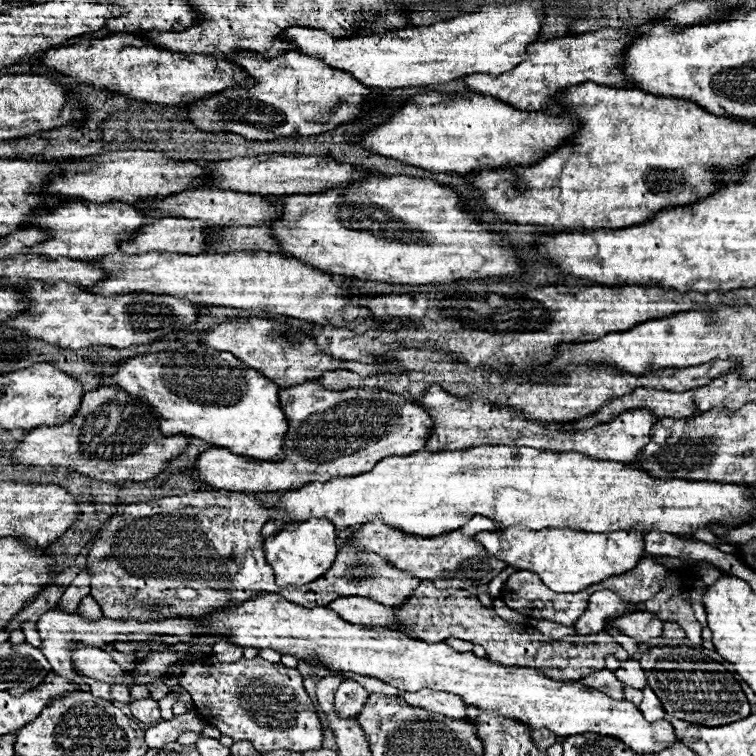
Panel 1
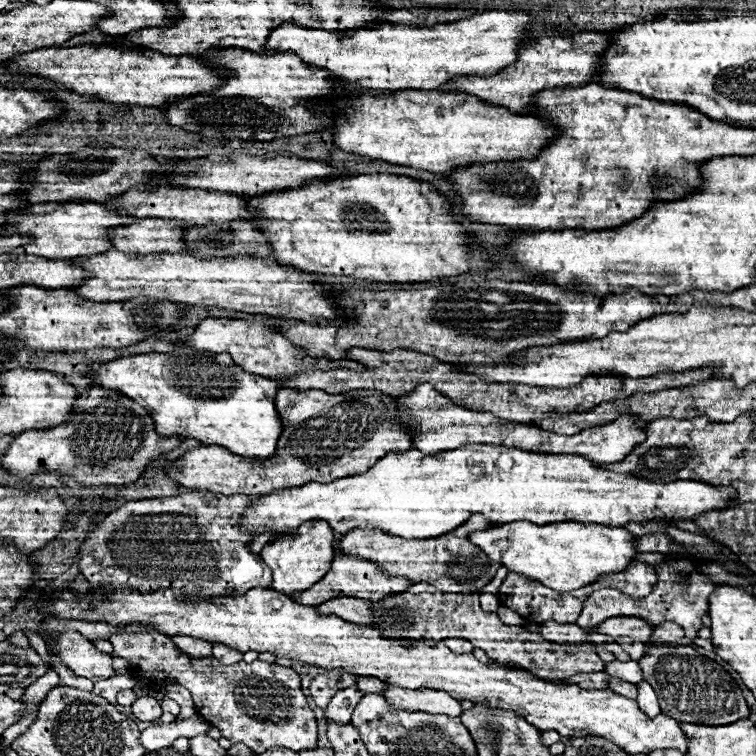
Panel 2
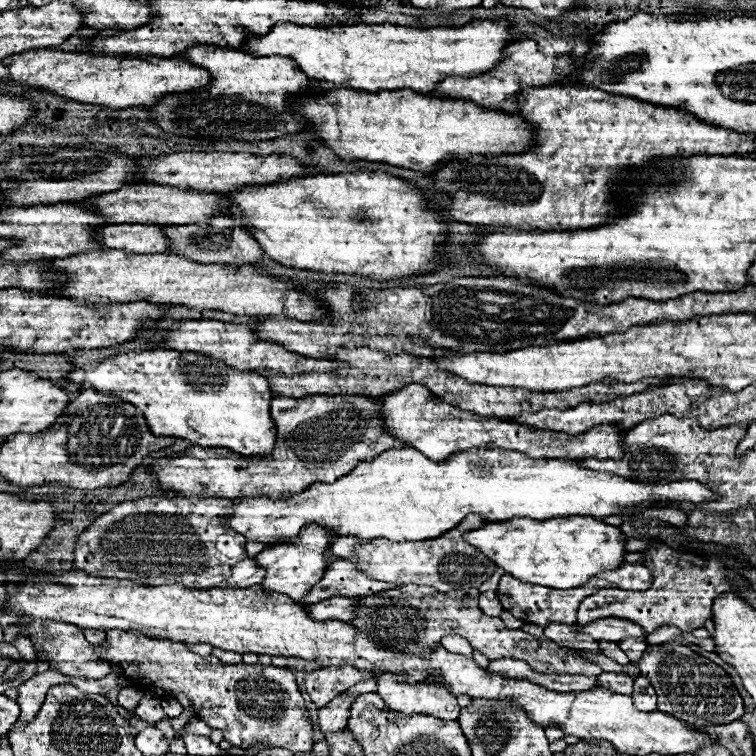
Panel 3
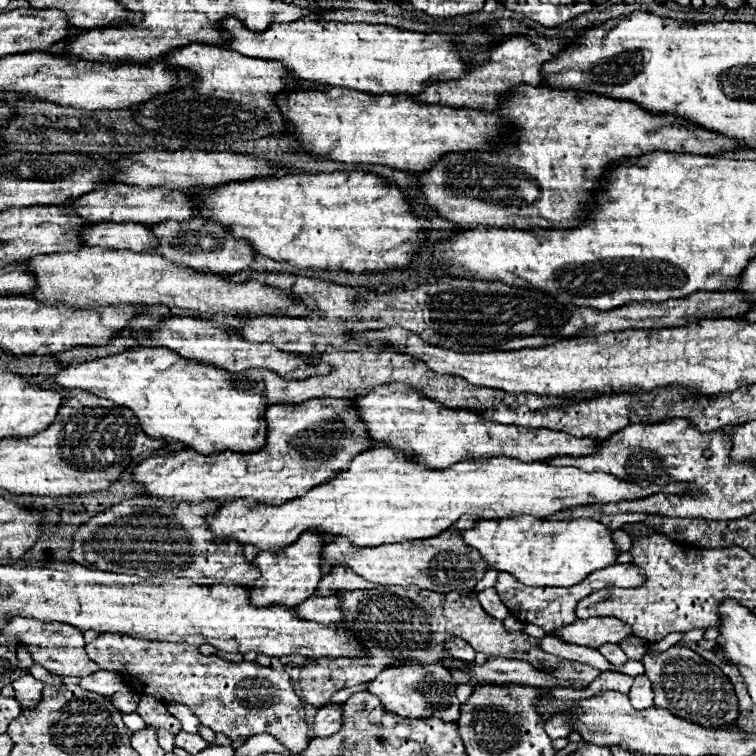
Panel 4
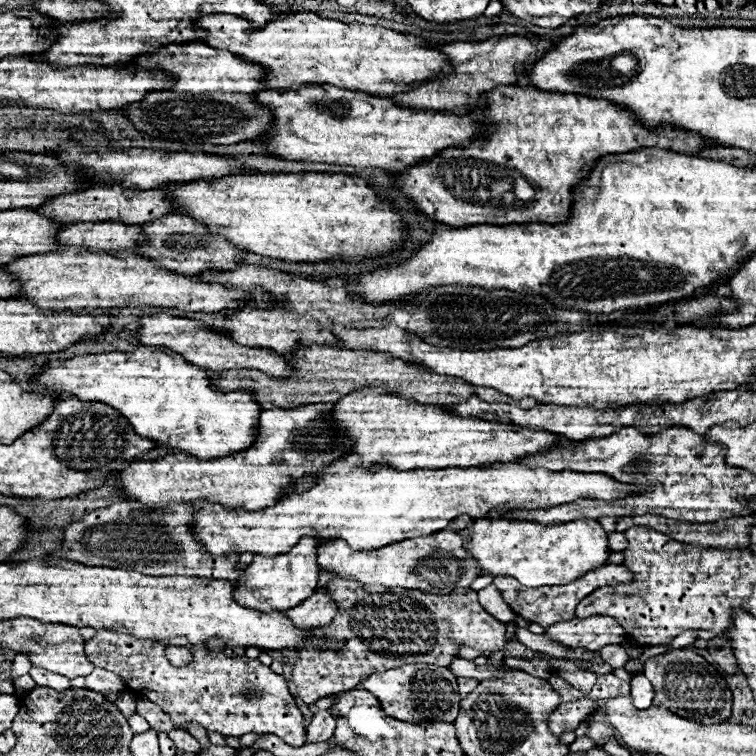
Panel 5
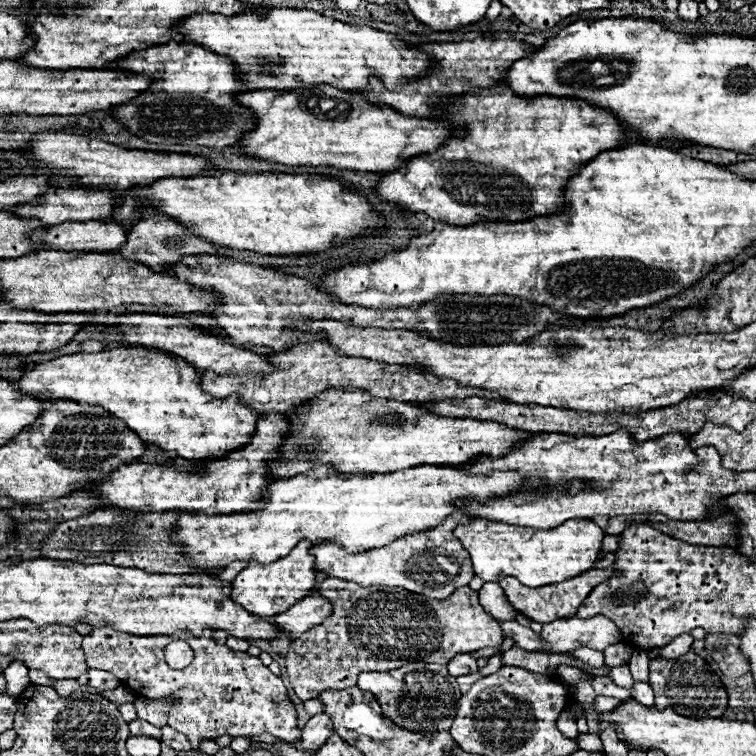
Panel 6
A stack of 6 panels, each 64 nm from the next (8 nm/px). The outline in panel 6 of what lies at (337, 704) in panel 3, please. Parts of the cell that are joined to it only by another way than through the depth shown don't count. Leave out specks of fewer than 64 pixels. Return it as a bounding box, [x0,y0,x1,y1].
[292,714,334,750]

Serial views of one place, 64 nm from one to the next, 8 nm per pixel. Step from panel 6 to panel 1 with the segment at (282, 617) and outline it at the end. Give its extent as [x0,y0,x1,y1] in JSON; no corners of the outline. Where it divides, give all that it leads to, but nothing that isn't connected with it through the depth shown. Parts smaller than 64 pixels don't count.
[328,596,402,630]

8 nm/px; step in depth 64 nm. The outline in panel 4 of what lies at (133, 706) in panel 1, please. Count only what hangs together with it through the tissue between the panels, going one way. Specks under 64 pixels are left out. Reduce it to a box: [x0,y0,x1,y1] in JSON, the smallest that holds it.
[136,696,182,734]

